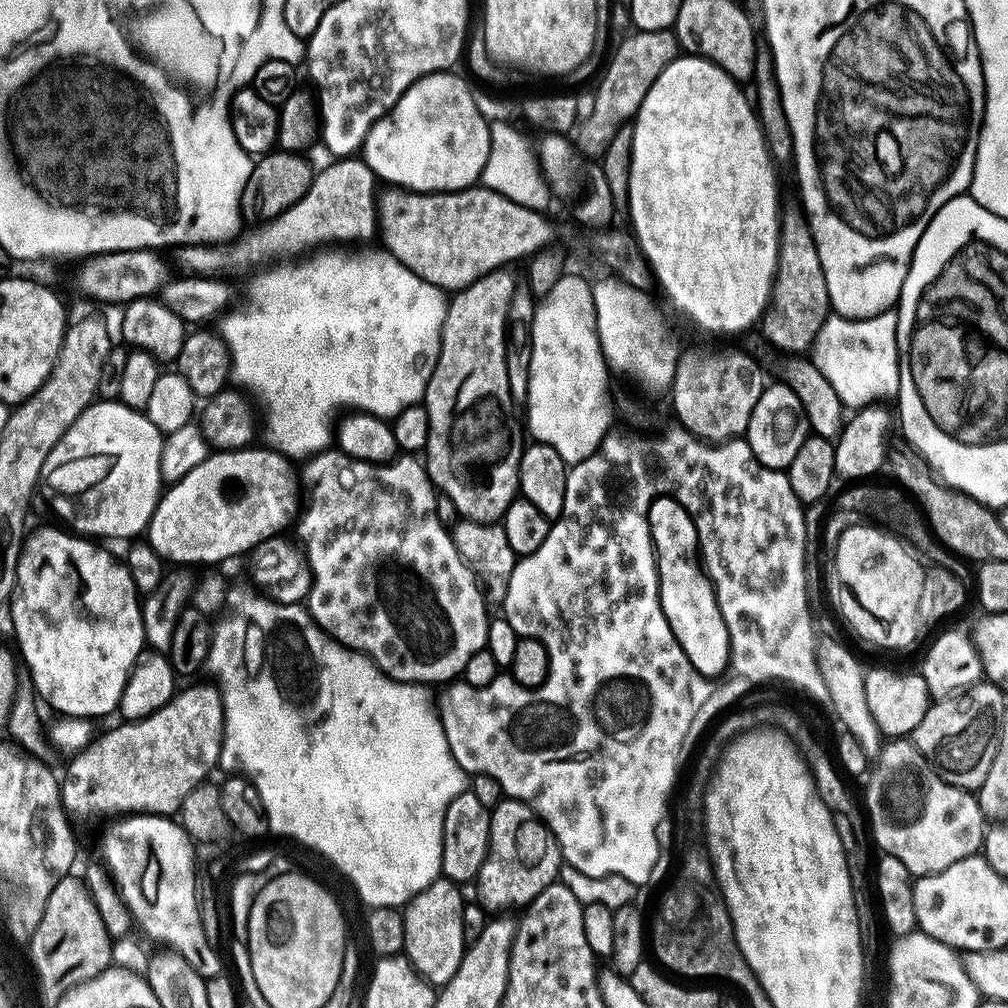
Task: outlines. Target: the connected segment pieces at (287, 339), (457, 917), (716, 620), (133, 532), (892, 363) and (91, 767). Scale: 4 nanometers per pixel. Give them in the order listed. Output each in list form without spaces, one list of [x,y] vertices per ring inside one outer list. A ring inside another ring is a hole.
[[[336,252],[333,256],[312,256],[305,264],[288,264],[292,262],[280,262],[272,268],[269,272],[264,272],[261,276],[256,276],[248,284],[248,296],[252,299],[252,304],[248,304],[245,308],[240,308],[237,312],[229,311],[227,315],[223,317],[224,325],[218,328],[218,334],[224,340],[224,345],[228,347],[228,355],[230,357],[230,380],[237,389],[243,390],[245,393],[254,395],[260,399],[260,404],[264,407],[264,436],[266,439],[267,447],[273,448],[275,452],[281,452],[283,456],[291,458],[296,462],[303,462],[308,459],[309,456],[316,456],[320,452],[327,452],[333,447],[334,444],[334,425],[337,423],[338,415],[336,411],[339,408],[348,408],[344,410],[355,410],[357,412],[369,412],[371,416],[383,416],[385,418],[391,418],[399,414],[402,410],[406,410],[406,406],[414,406],[421,403],[424,399],[424,391],[426,386],[430,382],[430,374],[434,374],[434,366],[438,362],[438,354],[440,353],[440,339],[442,338],[442,330],[444,329],[444,323],[446,322],[446,314],[448,313],[449,297],[443,288],[439,288],[436,285],[432,285],[428,281],[424,281],[418,274],[410,271],[406,265],[402,265],[393,257],[387,253],[381,252]]]
[[[447,878],[435,880],[426,890],[419,892],[416,897],[404,905],[404,950],[403,955],[416,967],[417,972],[433,986],[443,986],[458,974],[458,966],[464,957],[466,941],[464,939],[464,905],[461,885]]]
[[[659,496],[648,511],[648,525],[652,535],[652,545],[656,551],[656,569],[660,583],[660,601],[662,614],[678,638],[678,646],[686,650],[690,666],[698,674],[709,678],[725,671],[731,658],[730,634],[723,621],[722,610],[716,601],[716,589],[713,587],[707,571],[702,567],[699,536],[695,522],[690,514],[672,496]]]
[[[100,398],[78,414],[62,438],[44,459],[43,483],[48,483],[52,508],[65,520],[73,533],[85,538],[109,536],[112,540],[131,541],[147,529],[162,495],[160,459],[165,437],[139,408],[121,404],[116,398]]]
[[[889,310],[874,318],[848,320],[829,315],[810,344],[812,365],[834,388],[845,409],[859,410],[888,402],[900,390],[900,355],[896,349],[896,314]]]
[[[215,683],[196,684],[193,688],[181,687],[162,710],[154,710],[141,720],[120,722],[102,740],[97,739],[82,752],[71,757],[68,777],[63,777],[60,798],[64,807],[76,816],[166,816],[179,813],[182,802],[190,790],[209,779],[208,767],[219,765],[220,747],[224,741],[224,707],[220,689]]]

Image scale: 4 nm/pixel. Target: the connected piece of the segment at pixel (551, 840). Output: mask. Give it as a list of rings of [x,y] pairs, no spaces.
[[[501,798],[490,811],[490,842],[474,881],[475,899],[489,913],[504,914],[512,910],[508,908],[523,909],[546,886],[557,883],[562,857],[554,834],[529,804]]]

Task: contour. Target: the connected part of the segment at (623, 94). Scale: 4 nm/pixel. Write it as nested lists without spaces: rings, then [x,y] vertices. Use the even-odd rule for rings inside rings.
[[[671,29],[644,32],[636,30],[630,34],[632,35],[626,37],[617,49],[613,49],[594,94],[590,114],[588,118],[581,117],[577,123],[574,144],[580,154],[582,152],[586,156],[601,157],[610,138],[635,117],[658,74],[679,55],[680,47]]]

